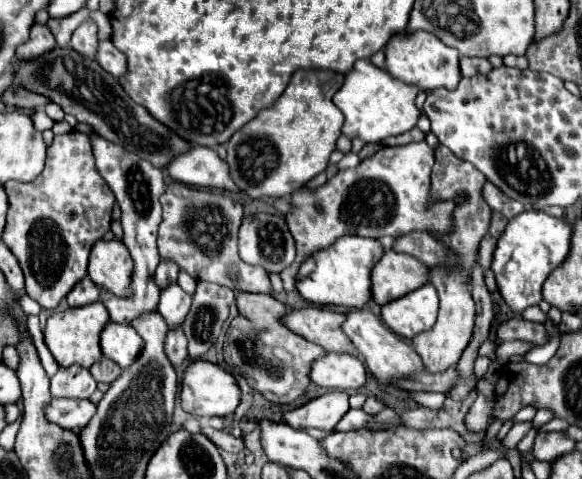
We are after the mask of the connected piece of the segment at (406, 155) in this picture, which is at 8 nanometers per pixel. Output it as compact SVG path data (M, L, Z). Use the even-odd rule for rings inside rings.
M425 141L403 147L381 147L373 157L363 159L355 169L339 171L325 185L317 189L301 187L295 191L291 195L291 213L285 215L285 221L297 241L297 257L295 263L281 273L285 291L295 289L297 271L309 255L333 245L343 235L379 239L383 235L399 237L413 231L437 235L453 231L453 209L458 200L467 196L460 193L454 200L431 199L431 169L433 149Z

